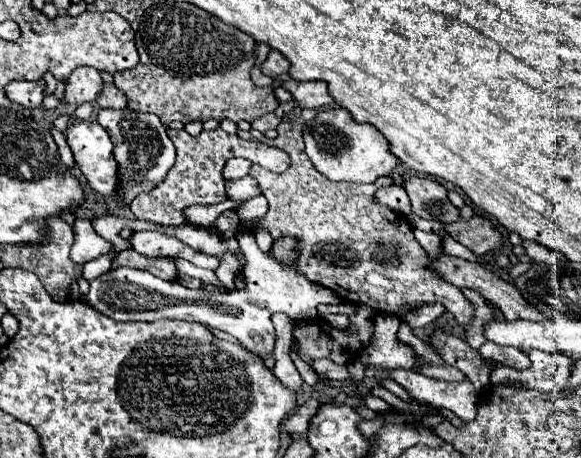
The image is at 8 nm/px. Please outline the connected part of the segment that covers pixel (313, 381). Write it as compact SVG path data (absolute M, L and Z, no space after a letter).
M293 343L289 349L289 355L297 367L297 370L299 371L304 382L310 386L315 386L318 383L318 374L313 371L313 369L309 368L309 365L300 358L298 353L294 352Z

